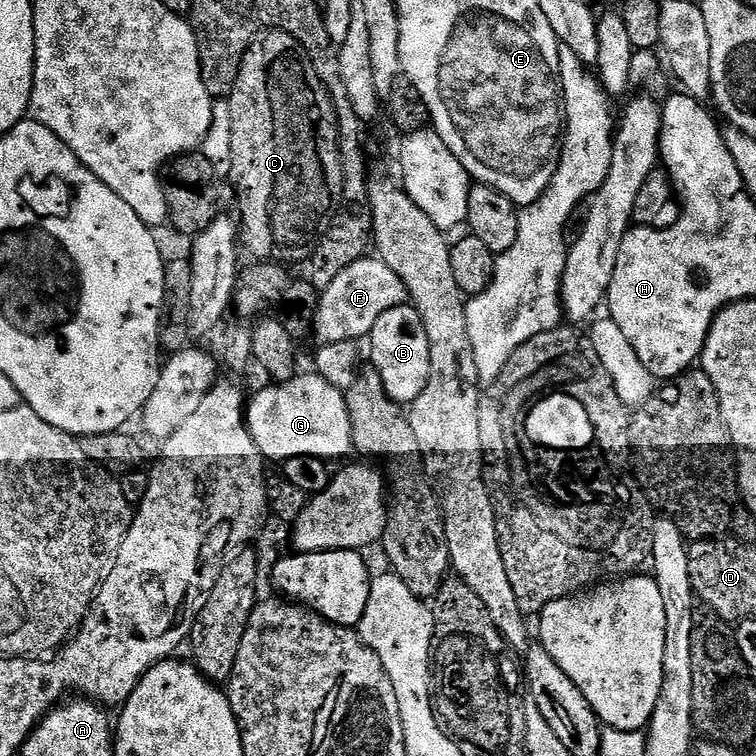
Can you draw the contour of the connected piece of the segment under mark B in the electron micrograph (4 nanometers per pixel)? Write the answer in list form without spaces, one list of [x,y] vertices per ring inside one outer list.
[[[411,303],[399,304],[398,307],[383,312],[378,322],[374,322],[371,340],[372,364],[380,371],[379,383],[388,392],[391,400],[401,406],[411,405],[418,394],[426,390],[426,382],[430,378],[430,350],[423,318]]]

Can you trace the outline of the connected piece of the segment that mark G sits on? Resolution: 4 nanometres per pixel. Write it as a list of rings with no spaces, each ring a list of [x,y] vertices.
[[[297,374],[292,380],[287,380],[285,384],[273,383],[271,387],[255,393],[247,401],[246,420],[254,433],[256,449],[261,452],[265,461],[283,462],[299,456],[316,456],[319,460],[333,462],[332,460],[338,459],[339,456],[353,451],[348,396],[339,388],[331,385],[322,375],[313,375]]]

